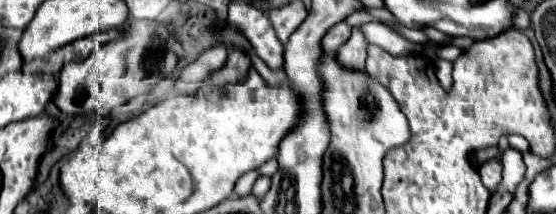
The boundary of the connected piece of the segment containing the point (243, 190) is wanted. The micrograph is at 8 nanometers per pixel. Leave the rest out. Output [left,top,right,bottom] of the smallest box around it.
[233,172,259,196]

